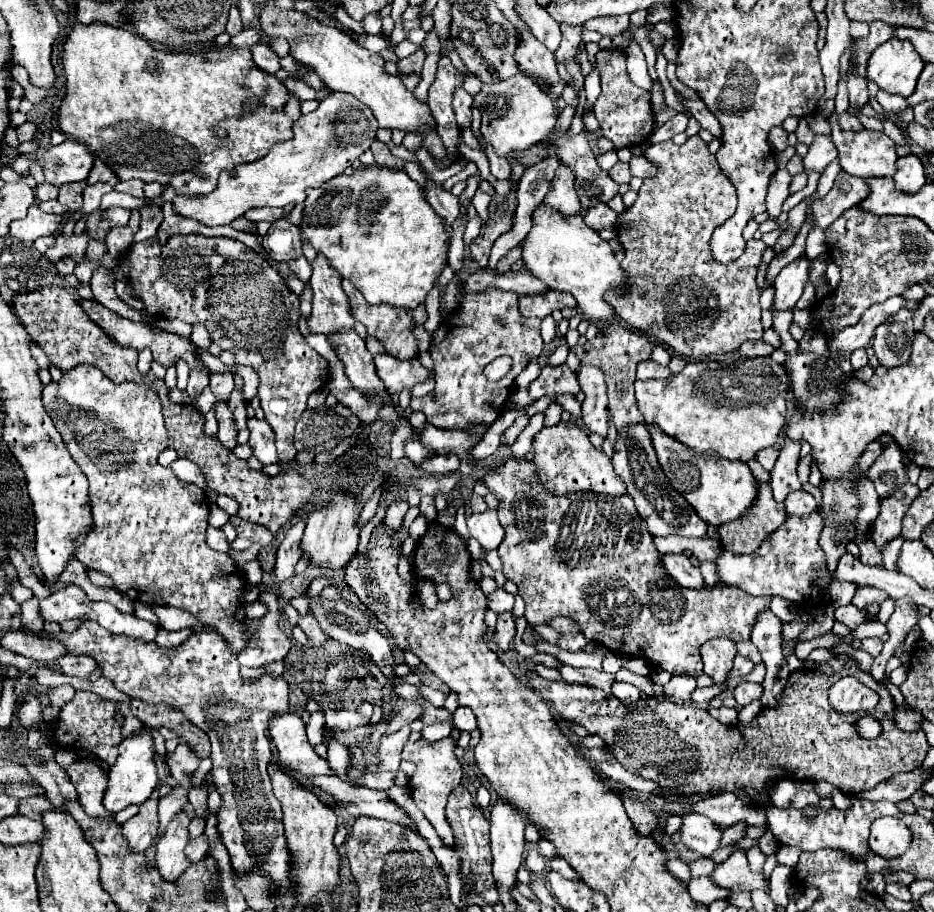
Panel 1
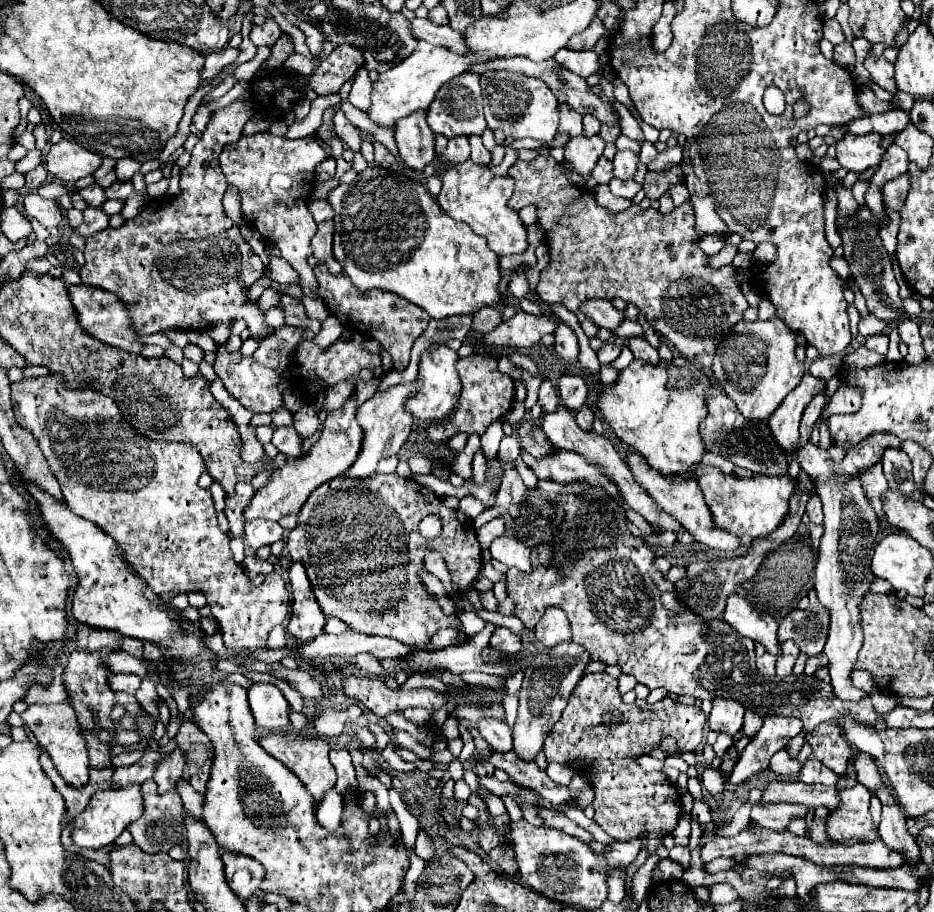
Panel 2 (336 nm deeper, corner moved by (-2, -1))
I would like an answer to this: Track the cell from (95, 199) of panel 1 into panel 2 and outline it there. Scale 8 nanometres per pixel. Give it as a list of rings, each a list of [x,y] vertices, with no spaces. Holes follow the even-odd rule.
[[[104,157],[104,161],[102,161],[102,165],[94,171],[94,179],[96,179],[96,183],[100,185],[100,187],[110,187],[114,181],[116,181],[116,175],[114,175],[114,165],[116,165],[116,161],[114,159],[110,159],[110,157]]]

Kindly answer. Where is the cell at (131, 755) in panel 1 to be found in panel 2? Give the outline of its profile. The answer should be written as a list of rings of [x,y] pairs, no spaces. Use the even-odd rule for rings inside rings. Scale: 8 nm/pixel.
[[[132,783],[126,787],[112,787],[112,789],[100,789],[98,793],[92,795],[88,807],[78,815],[74,831],[72,831],[72,841],[78,847],[90,847],[90,849],[100,849],[116,841],[116,837],[132,823],[136,817],[140,817],[144,811],[144,799],[140,785]]]

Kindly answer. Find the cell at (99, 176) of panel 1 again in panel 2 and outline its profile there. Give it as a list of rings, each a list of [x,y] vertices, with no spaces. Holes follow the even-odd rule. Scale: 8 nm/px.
[[[120,159],[116,161],[116,177],[120,181],[130,181],[132,175],[140,169],[140,163],[136,163],[134,159]]]

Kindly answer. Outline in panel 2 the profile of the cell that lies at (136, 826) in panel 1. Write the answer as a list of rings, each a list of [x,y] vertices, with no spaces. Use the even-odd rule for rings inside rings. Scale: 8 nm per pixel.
[[[174,749],[174,753],[158,765],[154,775],[160,795],[176,789],[176,781],[182,777],[182,769],[184,769],[184,755],[180,749]]]

